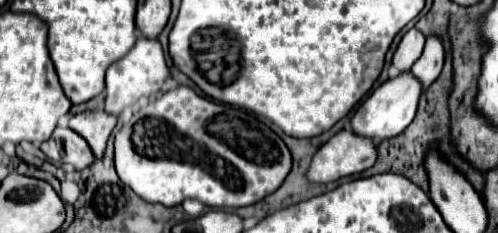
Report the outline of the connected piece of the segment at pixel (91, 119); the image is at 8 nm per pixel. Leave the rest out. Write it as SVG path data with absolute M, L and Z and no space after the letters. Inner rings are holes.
M82 111L70 117L70 129L88 141L96 157L102 157L114 127L116 117L106 111Z

